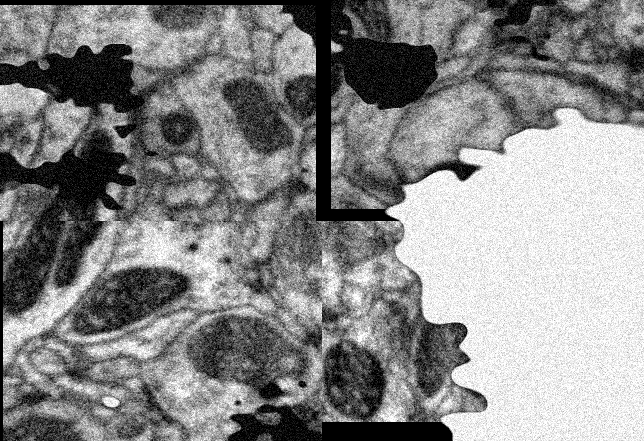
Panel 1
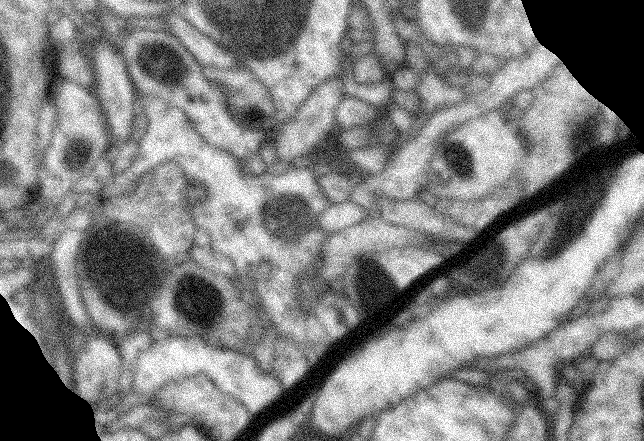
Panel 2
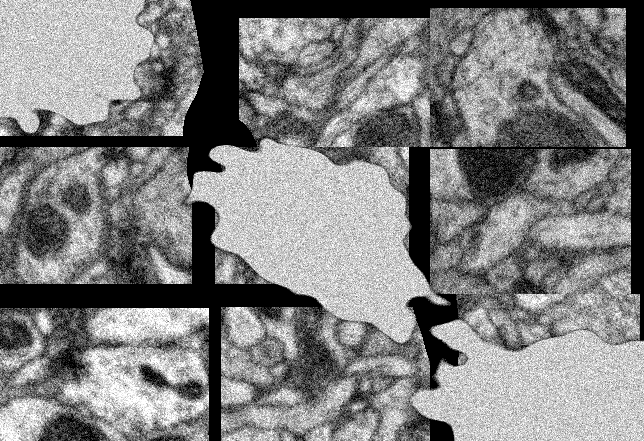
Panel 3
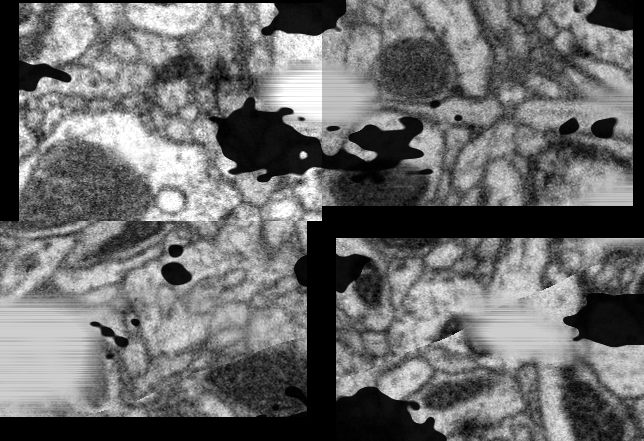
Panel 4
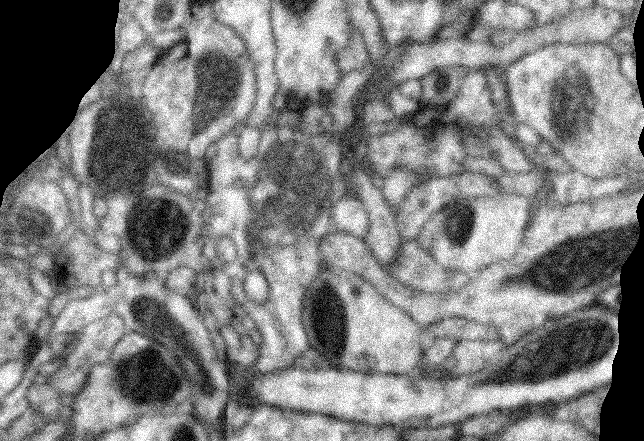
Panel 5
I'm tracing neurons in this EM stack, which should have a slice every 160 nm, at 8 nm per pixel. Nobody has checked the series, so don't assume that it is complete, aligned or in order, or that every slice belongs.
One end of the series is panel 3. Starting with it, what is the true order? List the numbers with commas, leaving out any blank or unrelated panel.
3, 4, 2, 5, 1

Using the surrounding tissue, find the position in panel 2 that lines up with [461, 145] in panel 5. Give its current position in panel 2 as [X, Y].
[408, 111]

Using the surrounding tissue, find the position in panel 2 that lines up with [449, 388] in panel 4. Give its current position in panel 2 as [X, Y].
[243, 396]

